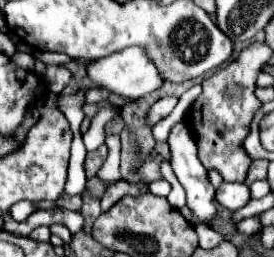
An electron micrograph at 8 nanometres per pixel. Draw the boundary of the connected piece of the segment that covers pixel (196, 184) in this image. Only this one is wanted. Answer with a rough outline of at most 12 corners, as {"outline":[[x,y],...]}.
{"outline":[[185,122],[169,134],[171,168],[197,222],[213,226],[215,188]]}

